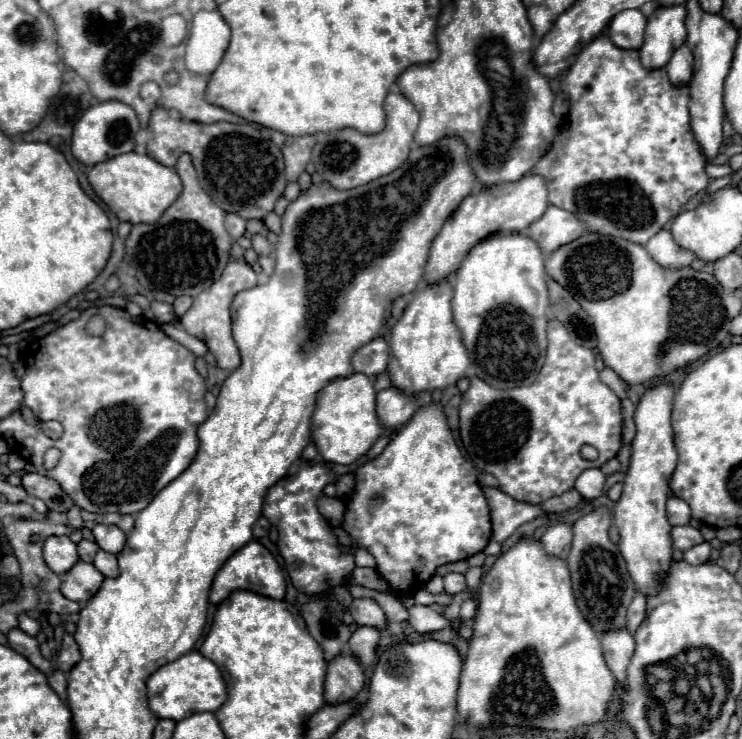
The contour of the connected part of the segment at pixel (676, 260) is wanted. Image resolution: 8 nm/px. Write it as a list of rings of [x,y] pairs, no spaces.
[[[660,230],[656,232],[648,244],[646,244],[650,256],[660,264],[660,266],[668,266],[668,268],[682,268],[682,266],[690,266],[692,260],[696,258],[694,252],[680,248],[672,234],[668,230]]]

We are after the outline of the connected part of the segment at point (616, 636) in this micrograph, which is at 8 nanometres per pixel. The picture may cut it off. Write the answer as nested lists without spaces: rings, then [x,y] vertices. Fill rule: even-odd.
[[[618,628],[618,630],[608,630],[602,634],[602,650],[608,668],[616,676],[620,684],[626,680],[626,666],[628,660],[632,658],[634,652],[634,636],[628,632],[628,628]]]

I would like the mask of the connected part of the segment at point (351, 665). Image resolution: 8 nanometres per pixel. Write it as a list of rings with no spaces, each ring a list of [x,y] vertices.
[[[350,652],[338,654],[334,660],[328,662],[324,698],[328,704],[354,700],[364,688],[364,682],[366,682],[366,676],[360,660]]]

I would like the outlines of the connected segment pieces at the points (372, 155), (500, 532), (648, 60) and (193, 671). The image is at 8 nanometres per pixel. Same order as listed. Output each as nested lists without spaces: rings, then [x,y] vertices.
[[[390,92],[384,102],[386,110],[386,128],[378,134],[362,134],[354,128],[342,128],[328,132],[312,150],[312,164],[316,166],[316,172],[324,176],[326,182],[330,182],[336,190],[350,190],[360,184],[368,184],[380,176],[386,176],[388,172],[394,172],[400,168],[400,164],[406,162],[414,132],[418,128],[418,110],[412,106],[412,102],[400,94]]]
[[[482,486],[482,492],[484,492],[488,506],[490,506],[492,540],[496,540],[496,542],[504,542],[520,524],[542,514],[540,506],[518,502],[498,488]]]
[[[682,4],[658,6],[646,24],[640,60],[644,68],[662,68],[668,56],[686,40],[686,8]]]
[[[192,650],[188,654],[182,654],[174,662],[164,664],[148,678],[148,696],[150,710],[158,718],[170,718],[178,722],[192,712],[216,712],[226,702],[226,684],[218,666],[200,652]]]

